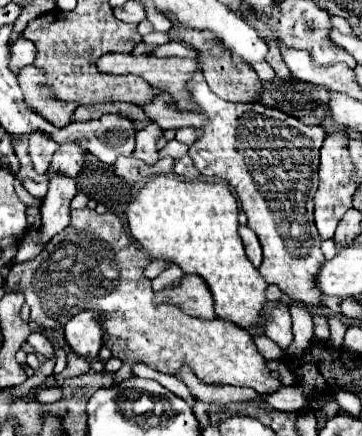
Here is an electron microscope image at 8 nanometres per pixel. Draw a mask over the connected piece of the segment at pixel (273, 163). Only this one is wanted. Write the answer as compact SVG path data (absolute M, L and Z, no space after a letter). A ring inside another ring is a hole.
M200 71L194 73L192 81L188 83L188 89L190 89L196 105L200 107L200 113L204 113L208 117L208 125L200 129L202 135L190 147L188 155L192 157L196 169L204 177L218 177L220 181L226 181L236 191L238 199L242 203L242 211L248 217L248 227L238 229L238 235L244 243L246 257L252 261L254 267L260 267L262 277L268 283L278 285L290 297L290 301L304 305L304 307L322 307L324 295L320 295L320 289L316 289L316 269L320 267L320 261L324 261L324 255L320 251L322 239L314 225L312 199L318 189L318 161L320 161L320 147L326 137L326 129L320 125L308 127L302 121L298 121L296 117L284 115L282 111L266 107L262 103L224 101L216 93L210 91L210 87L204 81L204 75Z

